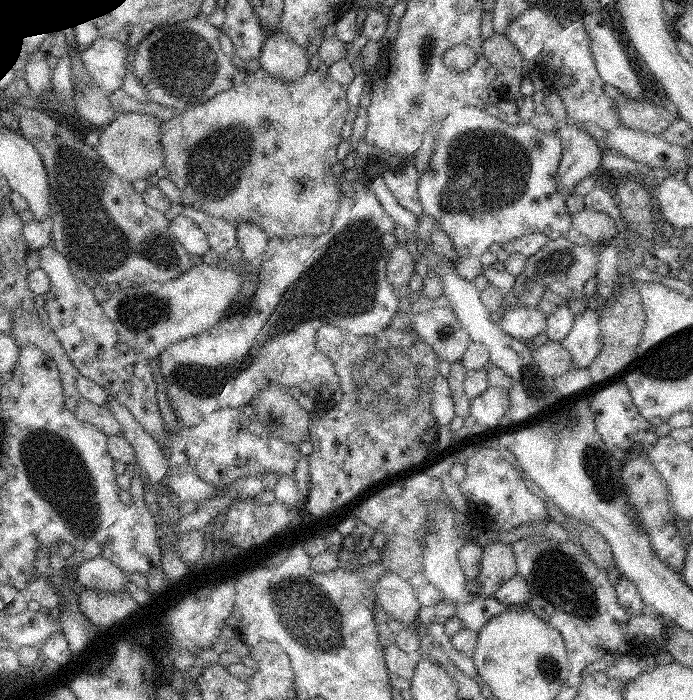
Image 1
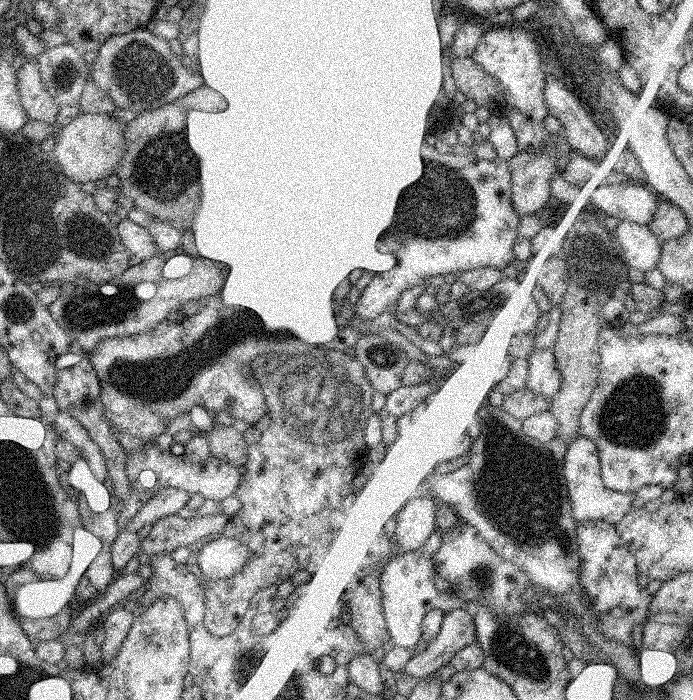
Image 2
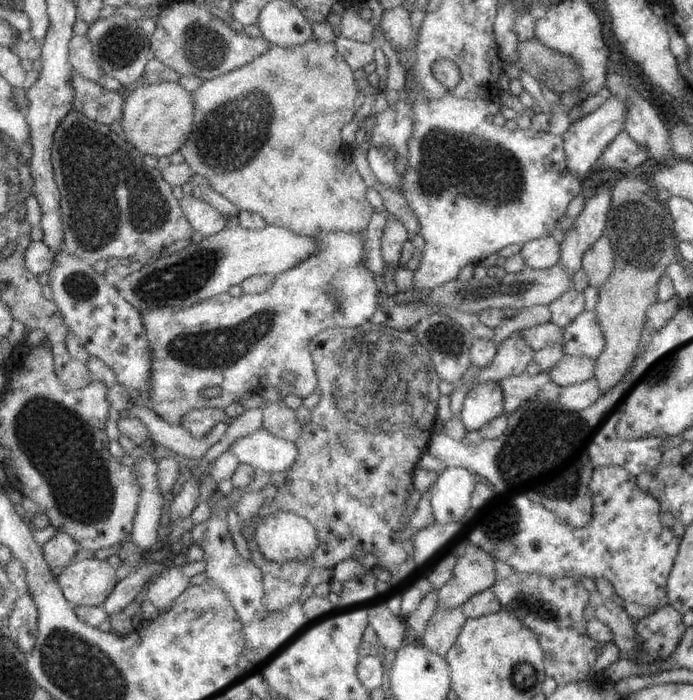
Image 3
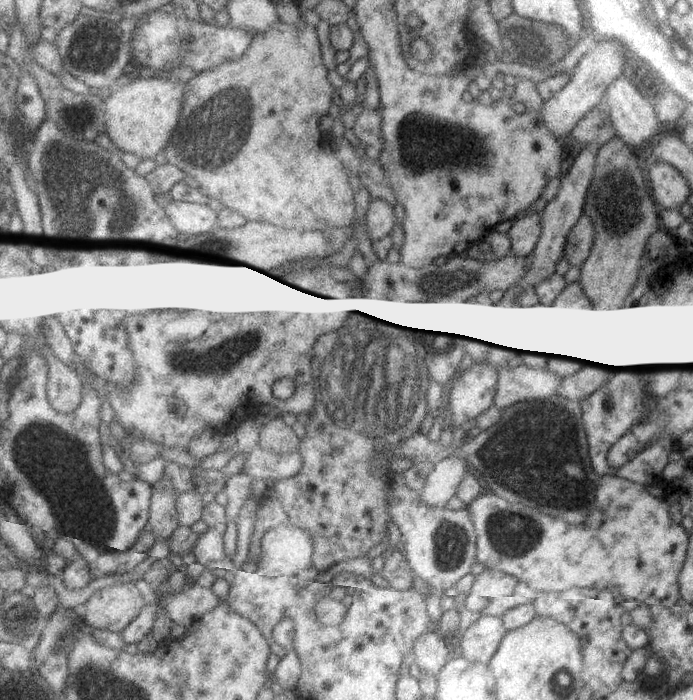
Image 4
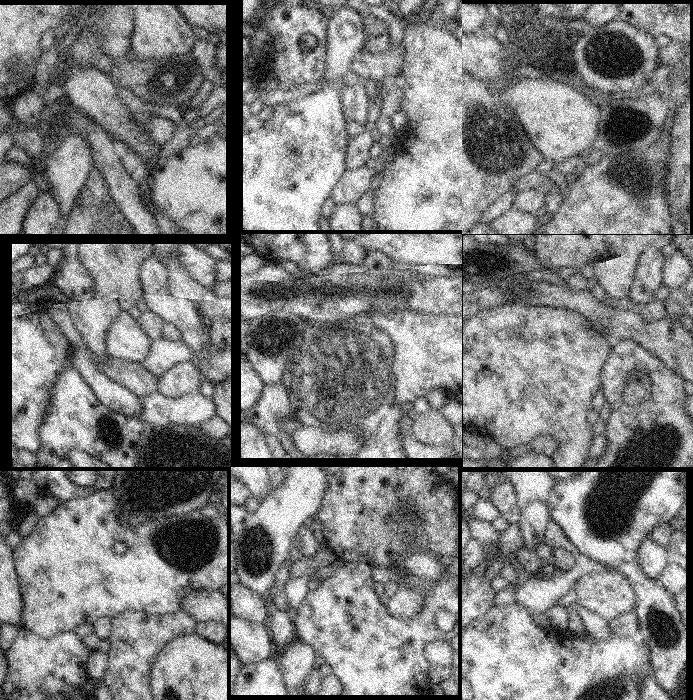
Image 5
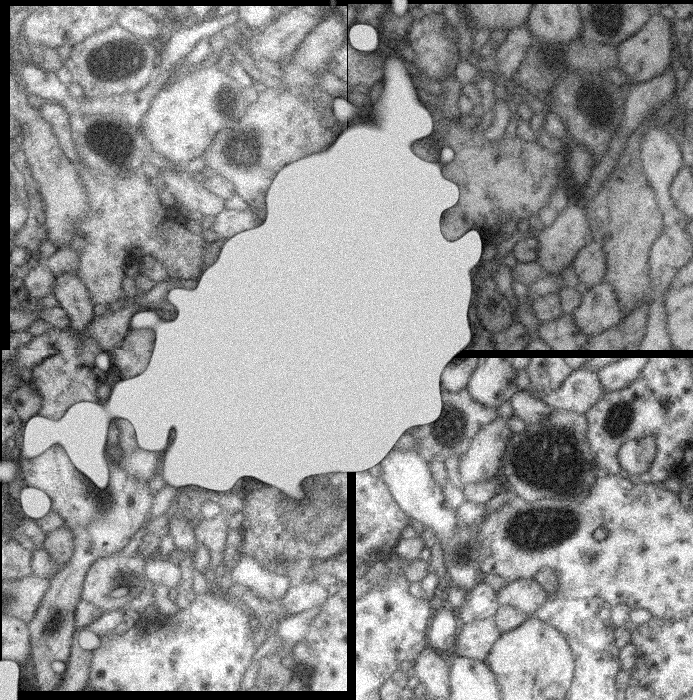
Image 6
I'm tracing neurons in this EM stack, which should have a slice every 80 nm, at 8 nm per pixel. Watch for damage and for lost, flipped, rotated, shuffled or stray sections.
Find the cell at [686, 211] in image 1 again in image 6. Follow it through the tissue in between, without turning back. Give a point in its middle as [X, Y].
[686, 192]

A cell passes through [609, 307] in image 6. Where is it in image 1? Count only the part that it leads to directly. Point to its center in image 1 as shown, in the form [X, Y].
[584, 341]

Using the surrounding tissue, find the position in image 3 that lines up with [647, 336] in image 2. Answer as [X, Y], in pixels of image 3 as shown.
[691, 310]

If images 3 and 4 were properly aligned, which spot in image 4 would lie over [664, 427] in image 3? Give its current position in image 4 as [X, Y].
[669, 434]

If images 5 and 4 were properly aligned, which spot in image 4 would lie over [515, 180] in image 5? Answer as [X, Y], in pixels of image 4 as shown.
[197, 170]

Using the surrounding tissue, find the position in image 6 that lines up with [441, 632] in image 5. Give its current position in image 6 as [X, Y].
[277, 622]

